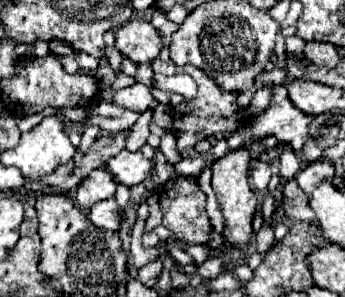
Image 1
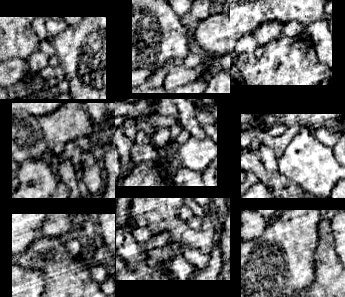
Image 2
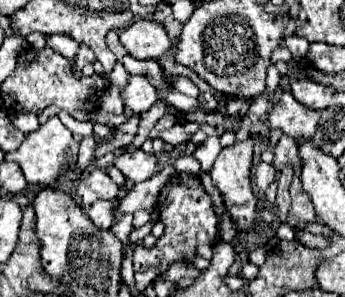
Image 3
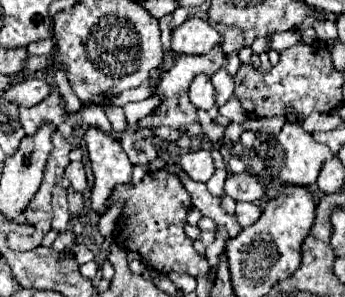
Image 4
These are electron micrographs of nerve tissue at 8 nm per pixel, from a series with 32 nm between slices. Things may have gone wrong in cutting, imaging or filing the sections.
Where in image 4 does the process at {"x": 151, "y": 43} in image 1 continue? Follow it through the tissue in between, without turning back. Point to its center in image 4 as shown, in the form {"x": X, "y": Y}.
{"x": 194, "y": 36}

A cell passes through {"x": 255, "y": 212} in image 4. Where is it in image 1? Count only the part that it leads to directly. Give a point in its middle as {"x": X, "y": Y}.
{"x": 106, "y": 214}

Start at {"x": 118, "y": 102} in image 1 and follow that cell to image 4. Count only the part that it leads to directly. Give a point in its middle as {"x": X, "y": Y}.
{"x": 202, "y": 96}

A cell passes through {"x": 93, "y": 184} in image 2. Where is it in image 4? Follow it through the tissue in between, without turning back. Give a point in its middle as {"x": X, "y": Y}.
{"x": 76, "y": 175}

